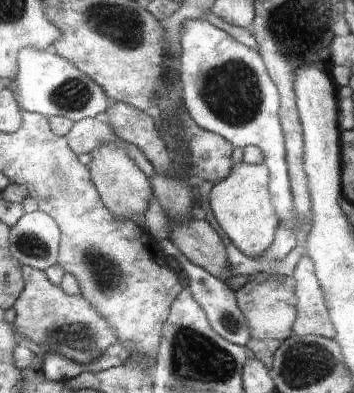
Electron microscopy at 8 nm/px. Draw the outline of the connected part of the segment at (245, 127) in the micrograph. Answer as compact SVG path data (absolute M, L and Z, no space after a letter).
M193 19L182 26L180 50L178 78L181 100L186 112L200 127L203 127L203 130L226 138L235 147L245 148L247 145L257 145L263 151L264 163L270 171L270 193L279 223L289 225L295 230L297 217L290 191L289 159L286 154L285 132L282 130L281 123L281 92L270 77L261 52L236 41L207 19Z

